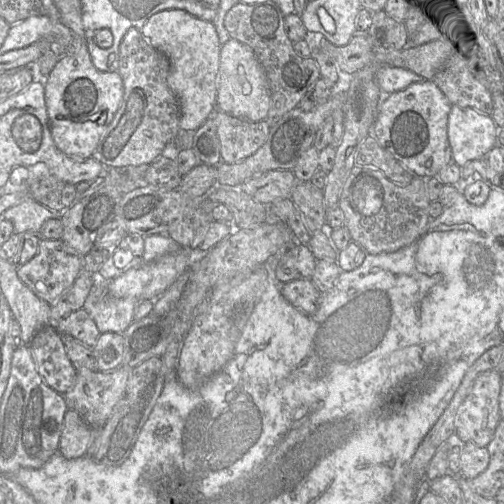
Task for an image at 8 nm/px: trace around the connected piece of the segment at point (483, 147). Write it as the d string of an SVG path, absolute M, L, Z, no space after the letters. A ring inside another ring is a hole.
M452 105L448 140L453 162L462 168L470 161L486 158L498 144L498 131L491 115Z

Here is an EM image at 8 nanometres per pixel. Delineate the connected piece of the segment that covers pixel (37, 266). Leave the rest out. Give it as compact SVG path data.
M41 238L38 252L26 264L17 268L20 280L40 299L52 305L75 282L83 270L83 257L67 252L61 239Z

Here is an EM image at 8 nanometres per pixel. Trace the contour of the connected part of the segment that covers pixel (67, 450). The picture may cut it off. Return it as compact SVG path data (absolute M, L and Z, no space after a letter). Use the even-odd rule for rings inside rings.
M68 409L64 416L58 452L66 459L83 457L87 452L92 432L93 429L75 410Z

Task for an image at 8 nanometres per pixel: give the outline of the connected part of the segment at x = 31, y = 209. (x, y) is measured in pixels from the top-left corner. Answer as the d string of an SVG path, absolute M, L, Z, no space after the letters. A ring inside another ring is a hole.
M25 199L20 204L7 209L3 218L11 221L15 233L38 233L42 225L50 218L59 217L61 212L49 209L34 199Z

